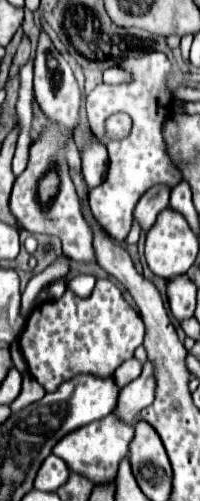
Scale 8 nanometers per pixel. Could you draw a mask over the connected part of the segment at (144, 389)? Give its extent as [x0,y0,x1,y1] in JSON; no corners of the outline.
[116,360,156,424]

